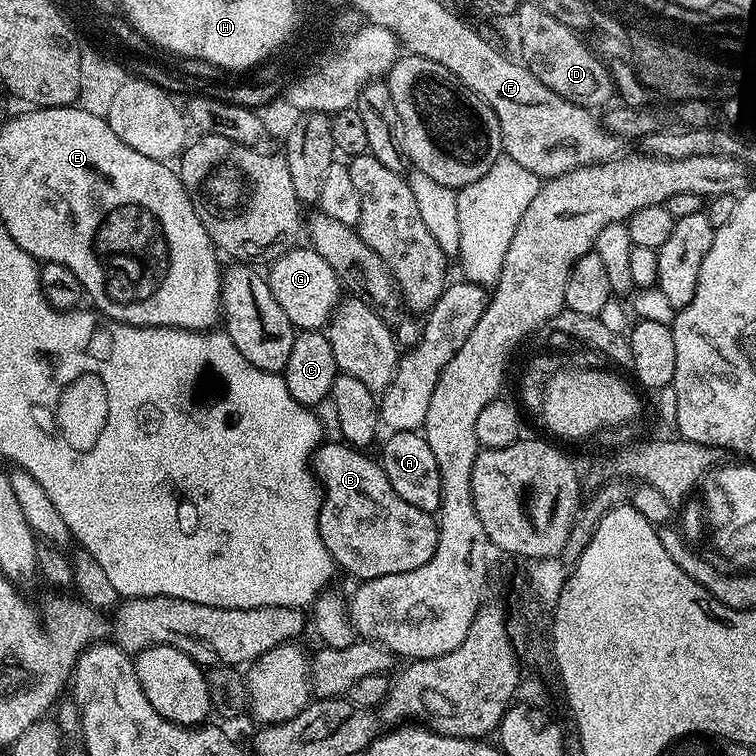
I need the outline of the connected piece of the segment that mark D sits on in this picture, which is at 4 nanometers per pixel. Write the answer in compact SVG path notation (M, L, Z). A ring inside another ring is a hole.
M531 2L517 3L515 20L516 36L520 39L519 59L528 67L530 74L542 82L542 86L550 86L554 94L585 106L607 105L607 100L613 99L614 89L609 69L580 41L581 37L573 28L562 26L558 18L550 18L550 14L538 10L538 6Z

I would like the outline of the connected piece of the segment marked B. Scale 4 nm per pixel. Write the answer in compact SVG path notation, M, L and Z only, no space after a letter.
M324 442L313 452L310 465L322 489L318 522L322 542L326 550L330 550L333 561L343 571L345 568L350 575L357 576L355 579L360 582L371 580L374 574L405 572L430 562L440 541L437 517L426 510L418 510L418 506L410 506L410 502L402 499L394 486L390 486L390 478L386 478L386 470L380 465L379 459L372 457L371 460L368 454L351 444Z

